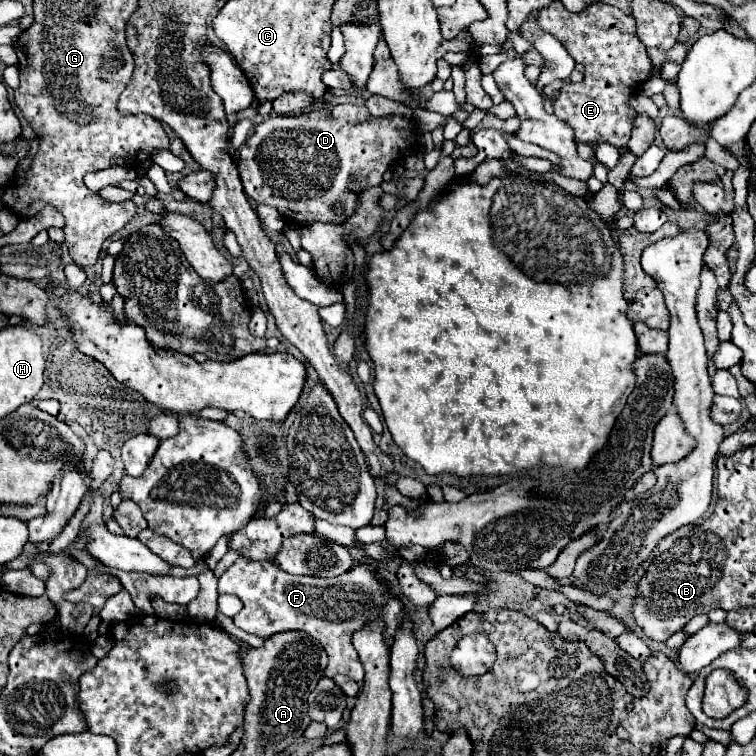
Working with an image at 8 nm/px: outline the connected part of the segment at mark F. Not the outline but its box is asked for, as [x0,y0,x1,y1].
[219,558,405,682]

